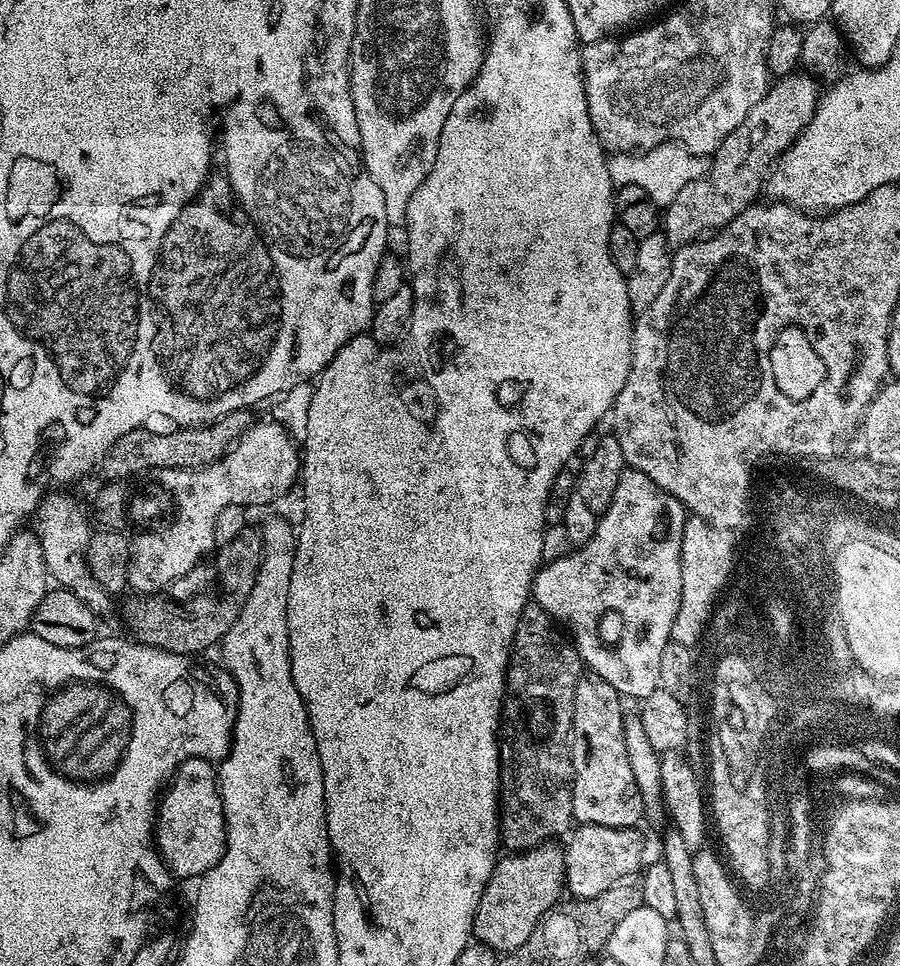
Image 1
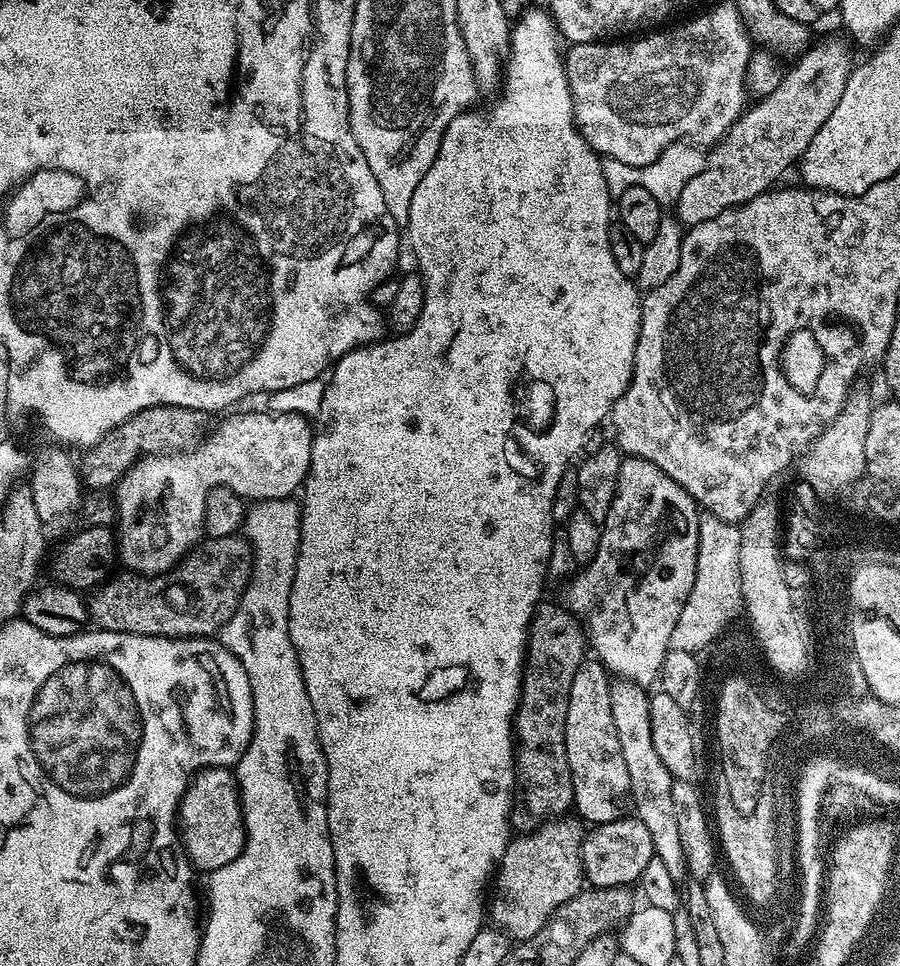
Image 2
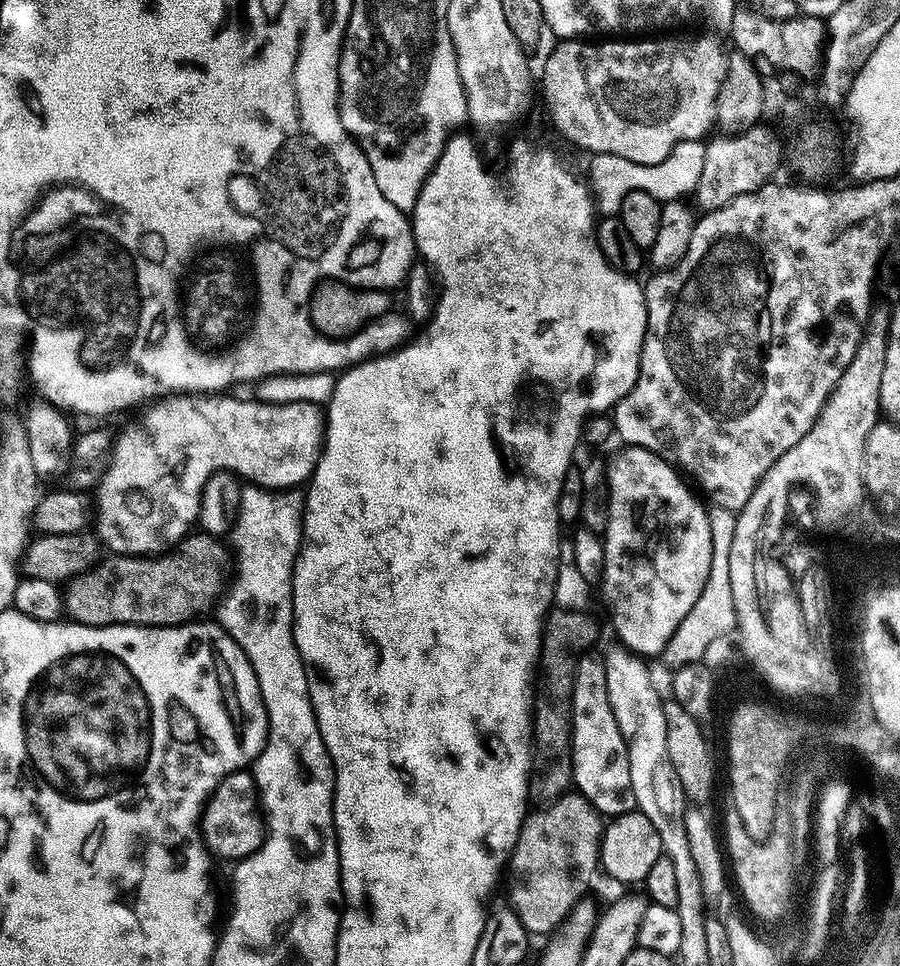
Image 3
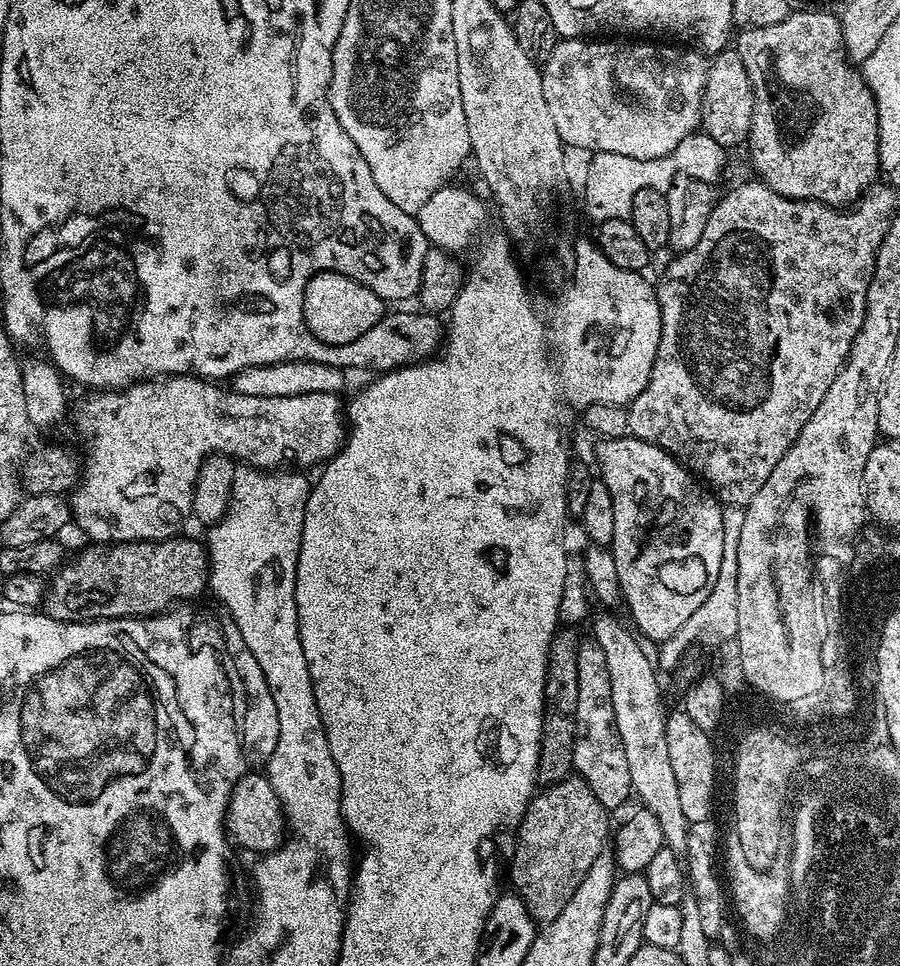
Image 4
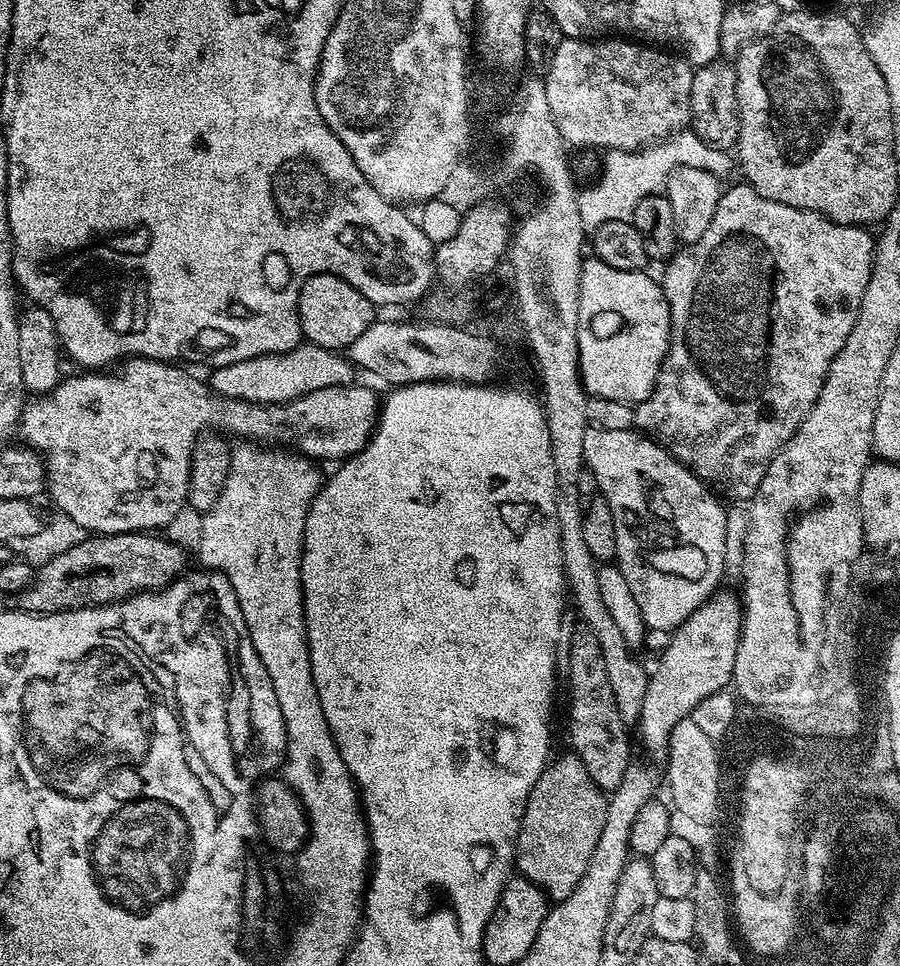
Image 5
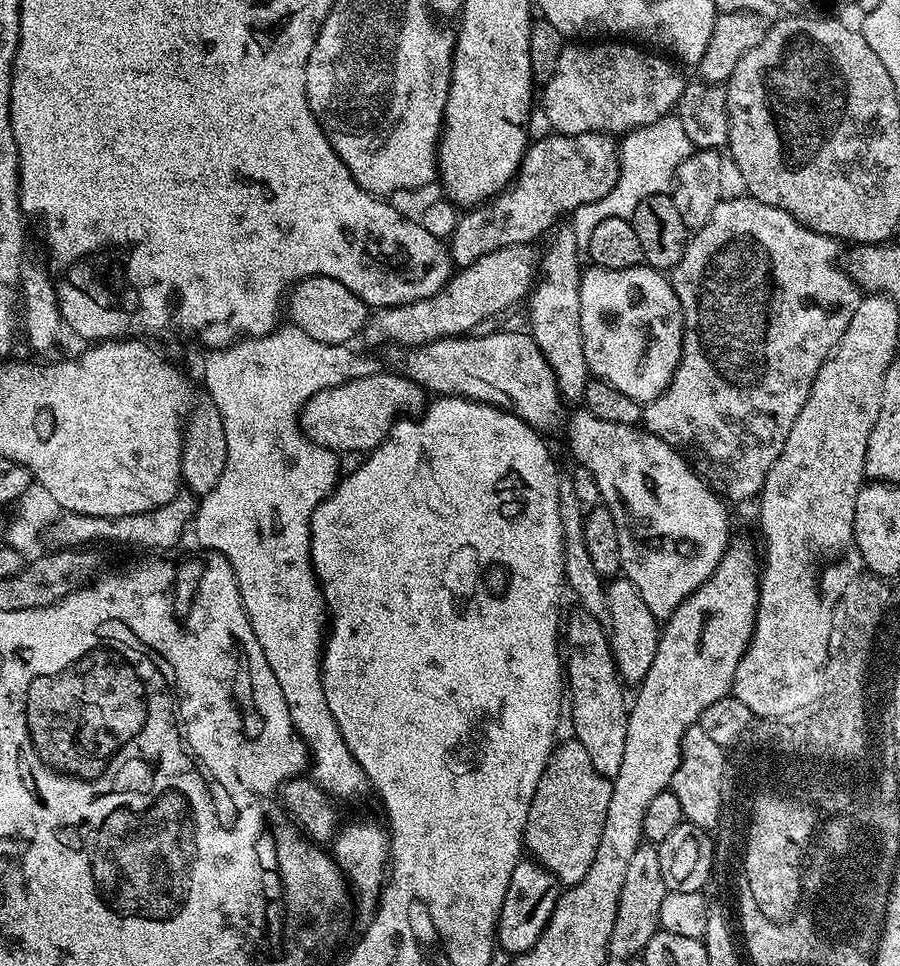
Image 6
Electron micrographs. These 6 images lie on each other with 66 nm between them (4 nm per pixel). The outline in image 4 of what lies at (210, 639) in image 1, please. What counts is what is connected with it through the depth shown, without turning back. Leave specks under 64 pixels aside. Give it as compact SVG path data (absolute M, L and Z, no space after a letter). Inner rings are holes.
M177 534L169 540L135 540L125 544L87 545L72 561L56 568L44 593L43 615L55 620L117 620L120 616L156 616L181 602L192 602L210 584L208 550L203 543Z

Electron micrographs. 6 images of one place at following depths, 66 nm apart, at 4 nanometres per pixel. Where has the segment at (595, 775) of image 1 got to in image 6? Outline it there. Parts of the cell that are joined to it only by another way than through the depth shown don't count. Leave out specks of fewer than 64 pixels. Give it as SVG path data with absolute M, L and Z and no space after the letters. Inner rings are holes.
M576 610L576 613L574 613L569 620L567 617L566 623L562 628L562 644L566 649L566 692L570 697L570 704L572 700L572 728L576 731L573 732L574 739L580 742L583 749L586 750L586 758L590 758L590 766L594 766L594 770L598 770L598 774L611 778L616 776L618 774L618 769L622 767L622 754L626 747L626 722L628 721L628 709L630 704L627 699L624 701L624 689L626 688L622 683L620 673L617 672L609 635L609 631L598 618L594 618L591 614L583 610Z

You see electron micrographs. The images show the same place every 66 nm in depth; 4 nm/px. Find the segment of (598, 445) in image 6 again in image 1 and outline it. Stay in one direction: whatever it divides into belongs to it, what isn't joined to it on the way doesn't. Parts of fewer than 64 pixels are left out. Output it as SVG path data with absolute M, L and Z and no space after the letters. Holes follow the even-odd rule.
M625 467L624 472L618 478L618 487L614 489L614 498L610 498L610 506L605 512L599 513L598 517L597 529L594 530L593 536L586 543L579 545L575 550L558 560L547 561L537 570L530 585L530 596L546 615L552 617L561 629L566 630L576 652L580 655L583 667L591 675L610 682L610 686L614 686L614 690L619 692L621 697L633 696L636 702L641 702L659 685L659 658L663 648L670 642L671 626L674 624L675 614L679 608L679 596L682 592L680 541L684 534L686 509L675 498L667 496L654 482L650 482L650 478L646 478L646 474Z

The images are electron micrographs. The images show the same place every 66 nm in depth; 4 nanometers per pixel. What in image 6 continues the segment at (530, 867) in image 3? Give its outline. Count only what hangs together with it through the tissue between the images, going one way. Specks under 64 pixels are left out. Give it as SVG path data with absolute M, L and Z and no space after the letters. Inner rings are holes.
M568 738L564 744L559 743L552 753L552 757L546 762L546 766L542 770L542 778L538 782L538 786L534 790L534 798L530 802L530 814L526 814L526 826L524 827L523 847L530 851L531 859L541 864L544 869L549 872L561 885L571 886L582 882L582 878L586 878L586 874L590 870L590 866L594 862L594 858L598 854L598 846L602 842L602 826L606 826L606 809L610 807L610 794L612 793L612 782L609 777L598 774L598 770L594 770L594 766L590 766L590 758L586 758L586 750L582 744L574 738Z

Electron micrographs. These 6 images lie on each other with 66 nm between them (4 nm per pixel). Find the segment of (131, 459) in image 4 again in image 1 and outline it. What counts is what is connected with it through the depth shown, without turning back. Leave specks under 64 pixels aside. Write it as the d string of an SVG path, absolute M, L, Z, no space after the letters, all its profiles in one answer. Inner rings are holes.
M275 422L268 424L253 423L251 428L246 429L240 439L233 444L232 449L227 452L221 460L206 465L205 468L161 468L160 484L167 495L178 501L178 522L174 526L163 526L153 535L140 535L140 540L131 544L128 564L127 587L136 594L160 594L165 591L167 584L180 580L208 551L211 553L217 547L214 538L214 522L226 506L238 506L245 510L260 508L263 504L272 504L280 500L293 487L298 484L300 466L302 463L302 452L291 440L289 429L285 425Z

